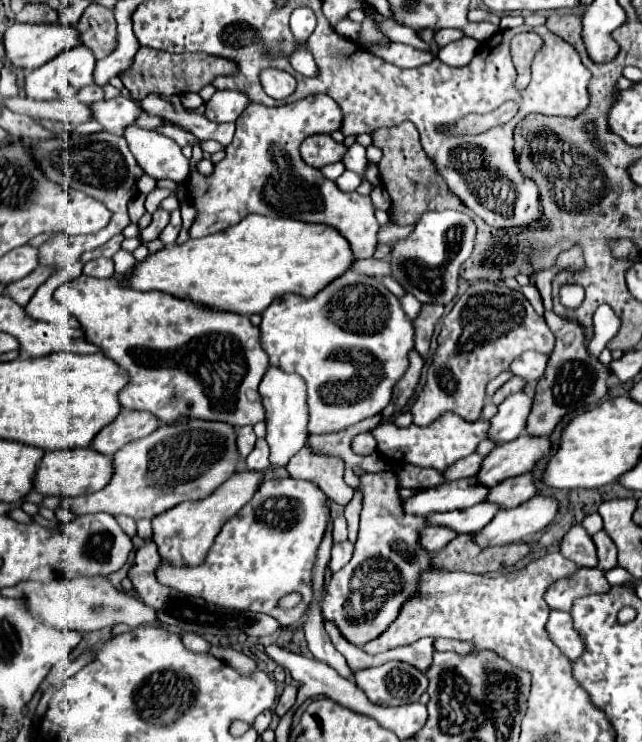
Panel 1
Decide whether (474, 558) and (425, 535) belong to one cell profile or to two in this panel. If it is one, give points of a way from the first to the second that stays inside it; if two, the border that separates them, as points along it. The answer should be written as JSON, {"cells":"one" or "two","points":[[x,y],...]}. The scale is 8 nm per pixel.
{"cells":"two","points":[[431,555],[433,553],[436,553],[437,551],[440,551],[441,549],[443,549],[443,547],[446,547],[447,543],[450,543],[457,536]]}

